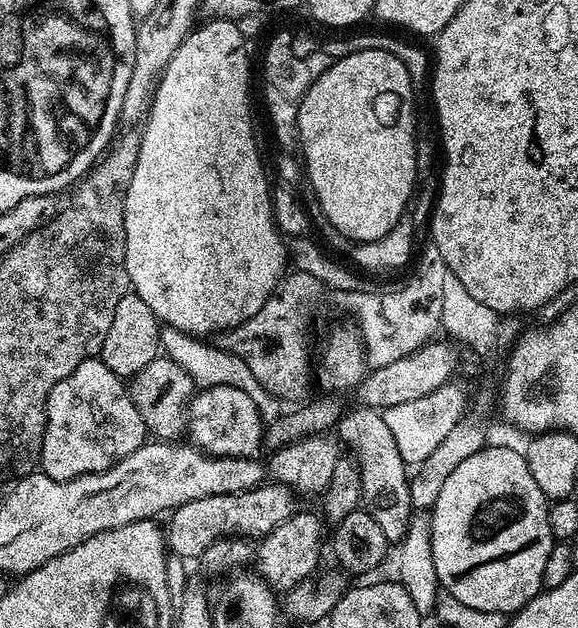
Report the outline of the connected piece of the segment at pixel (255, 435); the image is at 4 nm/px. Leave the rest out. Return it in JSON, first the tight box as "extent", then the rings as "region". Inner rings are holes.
{"extent":[185,387,264,458],"region":[[[212,387],[211,389],[199,388],[190,399],[190,408],[186,418],[185,432],[190,433],[189,444],[195,449],[209,453],[211,457],[248,457],[253,458],[254,453],[264,445],[264,422],[256,403],[244,395],[244,391],[236,391],[236,387]]]}

